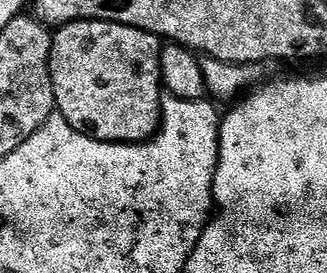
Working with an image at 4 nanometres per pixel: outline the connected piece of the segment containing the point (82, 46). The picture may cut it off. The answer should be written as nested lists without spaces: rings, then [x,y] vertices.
[[[79,20],[63,24],[55,29],[50,50],[50,78],[54,82],[54,98],[56,99],[56,112],[66,118],[66,122],[74,130],[92,140],[101,140],[107,144],[143,144],[145,140],[152,139],[160,131],[160,109],[162,107],[162,85],[160,83],[160,37],[143,32],[130,26],[122,26],[118,22],[102,22],[101,20]]]

